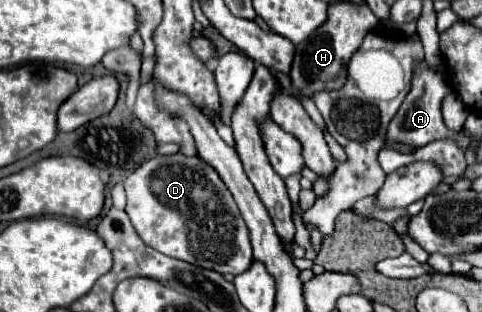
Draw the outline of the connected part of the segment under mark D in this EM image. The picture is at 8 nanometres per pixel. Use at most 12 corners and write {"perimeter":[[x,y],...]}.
{"perimeter":[[201,159],[125,179],[137,235],[217,273],[251,261],[247,225]]}

